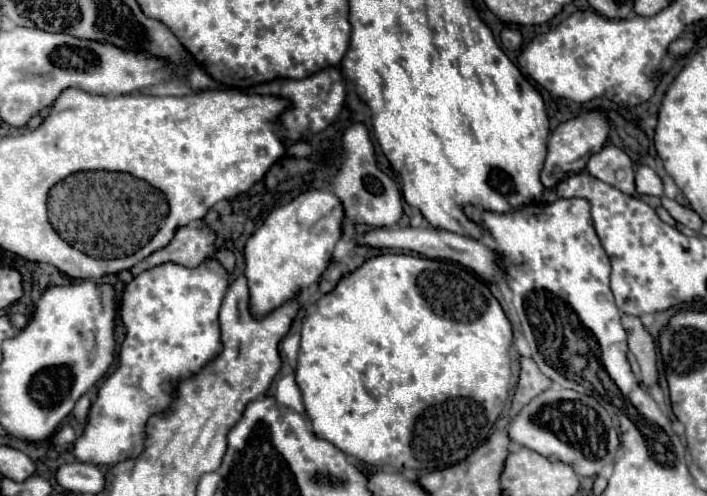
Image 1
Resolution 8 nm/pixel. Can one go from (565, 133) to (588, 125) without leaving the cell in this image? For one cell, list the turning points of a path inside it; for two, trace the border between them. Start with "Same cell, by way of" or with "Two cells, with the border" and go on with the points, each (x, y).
Same cell, by way of (571, 133)

